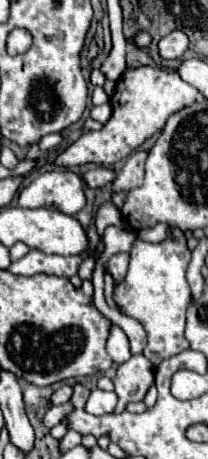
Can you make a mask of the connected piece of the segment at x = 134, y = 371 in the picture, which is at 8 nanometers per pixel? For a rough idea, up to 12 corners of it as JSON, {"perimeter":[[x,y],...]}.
{"perimeter":[[143,355],[121,363],[113,379],[117,411],[143,401],[153,365]]}

